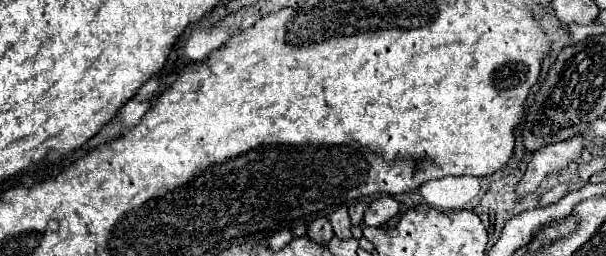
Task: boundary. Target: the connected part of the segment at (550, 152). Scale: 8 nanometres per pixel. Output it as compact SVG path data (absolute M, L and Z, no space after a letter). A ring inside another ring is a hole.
M577 135L569 141L547 145L543 149L537 149L529 161L529 169L525 171L523 179L517 185L517 195L527 197L537 191L539 183L547 177L547 173L565 169L571 161L577 161L583 149L583 135Z

